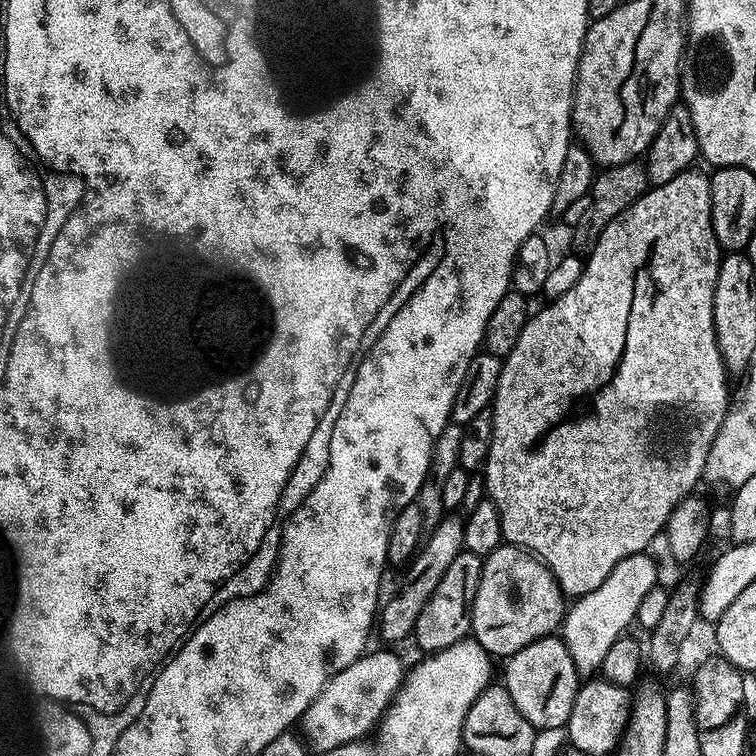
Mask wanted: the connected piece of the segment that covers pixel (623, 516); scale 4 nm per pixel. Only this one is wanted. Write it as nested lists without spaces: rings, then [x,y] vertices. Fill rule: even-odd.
[[[689,170],[678,174],[678,178],[670,178],[670,182],[658,184],[649,187],[648,191],[624,211],[623,216],[614,217],[609,224],[597,235],[596,245],[594,250],[584,260],[584,269],[578,278],[578,282],[574,282],[571,290],[566,290],[566,294],[562,294],[562,298],[545,303],[544,309],[540,313],[529,315],[526,326],[522,330],[522,334],[518,334],[518,342],[514,342],[514,350],[510,350],[510,354],[503,357],[500,366],[500,377],[498,378],[498,386],[496,394],[492,397],[490,411],[492,413],[492,425],[494,426],[494,434],[492,435],[492,445],[488,451],[488,459],[486,467],[483,469],[482,475],[488,479],[487,495],[496,504],[496,509],[500,515],[502,522],[502,534],[507,543],[516,545],[517,548],[525,549],[532,553],[533,556],[543,560],[544,565],[552,571],[557,584],[560,586],[560,591],[565,597],[577,598],[585,596],[590,590],[594,590],[594,586],[602,586],[602,582],[606,582],[606,574],[610,574],[610,570],[614,570],[618,566],[618,562],[622,562],[622,558],[630,558],[634,554],[651,549],[652,539],[656,535],[658,537],[665,531],[668,519],[671,512],[675,510],[675,506],[679,504],[685,497],[693,495],[696,483],[701,483],[704,467],[706,466],[706,458],[710,454],[710,446],[714,442],[714,438],[718,434],[718,430],[722,426],[724,417],[730,411],[730,403],[728,404],[728,379],[729,373],[724,366],[724,359],[720,356],[720,347],[716,341],[716,327],[714,326],[714,290],[718,282],[718,270],[720,269],[720,261],[722,259],[722,249],[716,235],[714,234],[714,226],[712,225],[712,191],[708,185],[709,177],[703,176],[697,170]]]

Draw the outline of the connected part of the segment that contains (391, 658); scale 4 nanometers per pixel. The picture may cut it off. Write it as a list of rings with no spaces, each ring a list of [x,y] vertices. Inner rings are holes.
[[[371,652],[328,679],[318,698],[310,702],[300,717],[299,735],[313,753],[327,754],[338,746],[352,744],[365,737],[379,723],[392,697],[396,695],[406,675],[405,665],[400,665],[399,658],[392,652]]]

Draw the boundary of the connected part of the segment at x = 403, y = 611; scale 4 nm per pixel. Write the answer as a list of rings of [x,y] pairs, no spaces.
[[[445,514],[438,522],[438,526],[434,526],[434,530],[427,533],[416,555],[411,558],[406,568],[408,573],[404,576],[404,585],[397,590],[396,596],[392,597],[388,604],[386,602],[381,609],[378,632],[380,628],[380,634],[386,641],[402,640],[415,631],[418,614],[421,613],[426,602],[430,602],[430,594],[434,594],[438,582],[442,582],[442,574],[446,574],[450,562],[454,562],[454,558],[458,558],[458,554],[463,551],[465,551],[464,516]]]

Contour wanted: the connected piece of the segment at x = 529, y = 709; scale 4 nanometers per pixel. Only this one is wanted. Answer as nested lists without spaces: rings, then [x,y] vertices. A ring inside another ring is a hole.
[[[555,635],[544,636],[507,657],[505,664],[508,665],[504,668],[502,683],[510,698],[514,698],[514,706],[518,706],[533,728],[564,728],[578,687],[578,675],[564,641]]]

